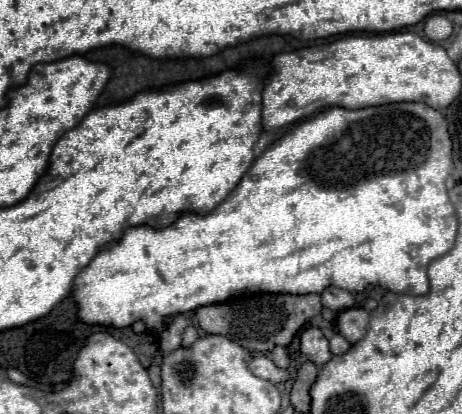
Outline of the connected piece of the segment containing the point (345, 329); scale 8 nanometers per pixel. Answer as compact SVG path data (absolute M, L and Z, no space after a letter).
M346 308L344 312L338 314L336 326L338 326L338 332L350 344L354 344L368 330L368 320L370 320L370 314L364 308Z

